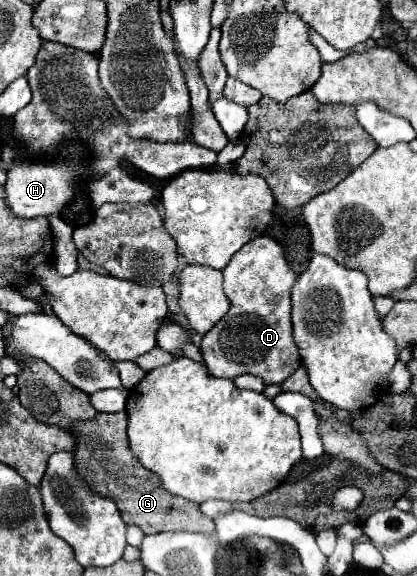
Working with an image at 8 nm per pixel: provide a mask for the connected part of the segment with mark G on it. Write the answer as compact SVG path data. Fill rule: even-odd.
M120 411L112 415L98 413L98 417L94 417L92 421L80 421L72 427L72 435L76 437L76 465L88 467L90 487L98 495L114 499L122 519L126 523L138 525L146 535L162 531L190 531L214 535L214 521L202 515L198 503L168 493L160 485L160 479L140 465L136 455L132 455L126 425L128 417L124 411Z

